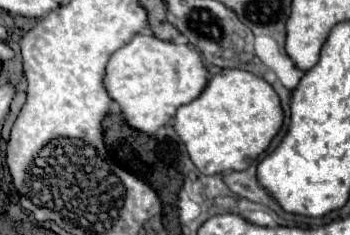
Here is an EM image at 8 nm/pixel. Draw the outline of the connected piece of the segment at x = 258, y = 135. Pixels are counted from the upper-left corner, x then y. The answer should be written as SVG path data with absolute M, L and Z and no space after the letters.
M221 70L209 78L199 98L181 106L173 128L203 174L247 170L261 156L283 126L285 112L273 86L247 70Z

